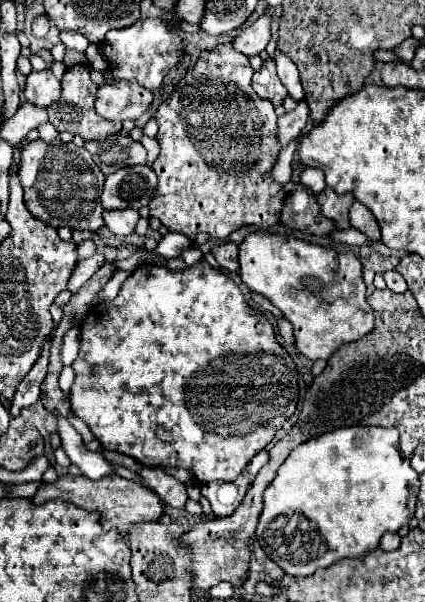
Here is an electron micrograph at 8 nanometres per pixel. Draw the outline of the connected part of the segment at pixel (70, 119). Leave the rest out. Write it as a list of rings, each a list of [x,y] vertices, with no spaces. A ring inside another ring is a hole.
[[[75,64],[67,68],[67,72],[61,78],[61,96],[47,108],[47,114],[49,122],[57,128],[57,132],[71,132],[81,136],[83,140],[105,140],[107,136],[121,132],[123,126],[121,122],[109,122],[95,112],[93,102],[97,94],[97,84],[93,84],[89,70],[91,70],[89,64]]]

